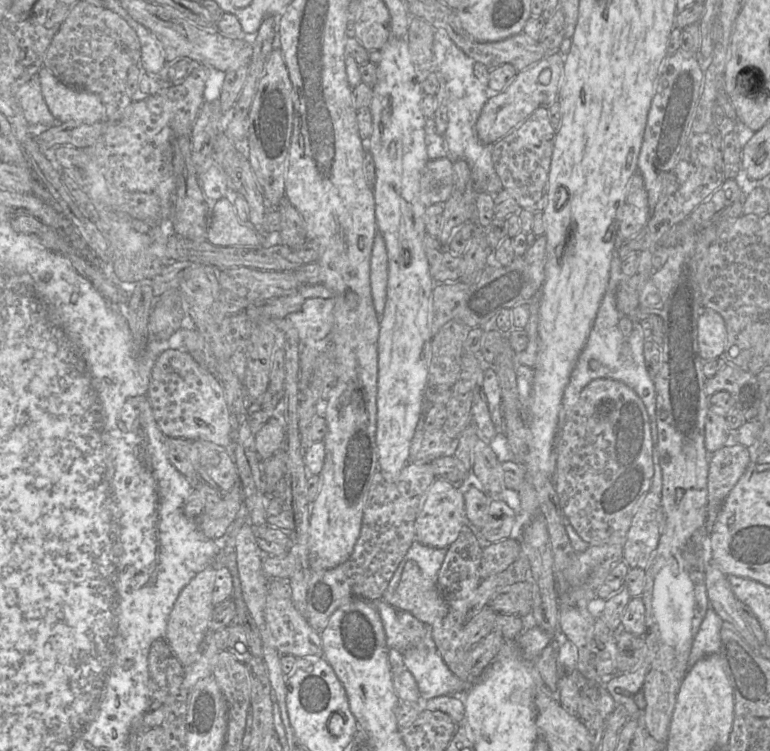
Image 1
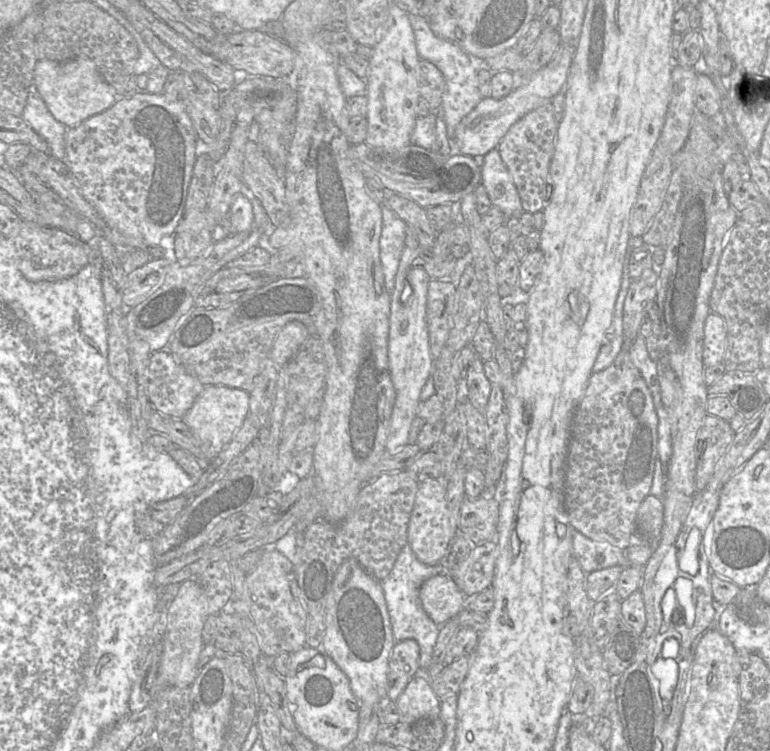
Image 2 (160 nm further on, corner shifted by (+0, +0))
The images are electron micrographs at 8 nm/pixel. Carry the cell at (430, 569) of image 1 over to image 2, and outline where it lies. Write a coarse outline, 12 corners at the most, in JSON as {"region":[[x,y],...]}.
{"region":[[407,543],[381,582],[396,642],[418,643],[420,669],[431,663],[440,626],[418,596],[446,573],[420,562]]}

